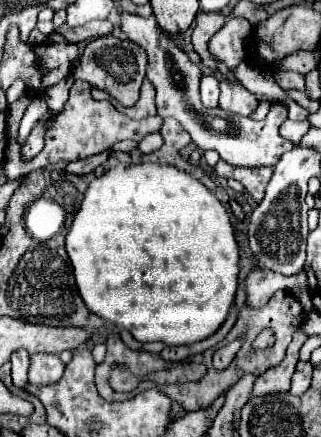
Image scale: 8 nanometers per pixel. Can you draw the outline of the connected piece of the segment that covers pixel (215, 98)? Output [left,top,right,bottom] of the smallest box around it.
[201,75,219,107]

